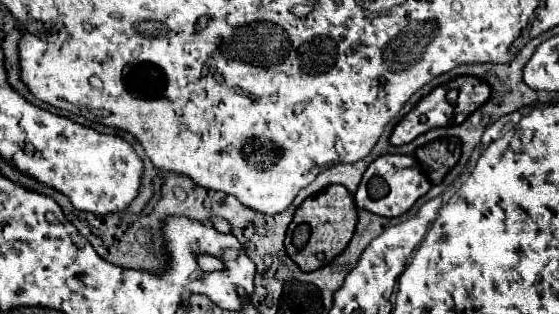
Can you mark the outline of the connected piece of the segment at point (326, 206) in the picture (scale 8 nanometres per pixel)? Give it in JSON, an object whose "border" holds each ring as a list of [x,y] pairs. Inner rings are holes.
{"border":[[[328,185],[326,189],[322,189],[318,195],[312,195],[308,197],[294,213],[294,219],[292,219],[292,225],[290,225],[290,231],[286,233],[286,253],[290,255],[290,259],[302,269],[302,271],[316,271],[324,265],[328,265],[336,255],[340,255],[346,245],[350,243],[352,239],[352,233],[354,233],[354,227],[356,227],[356,217],[358,209],[354,205],[354,195],[344,187],[344,185]],[[302,223],[308,223],[310,225],[310,239],[304,247],[296,247],[294,241],[292,241],[292,231],[302,225]]]}

